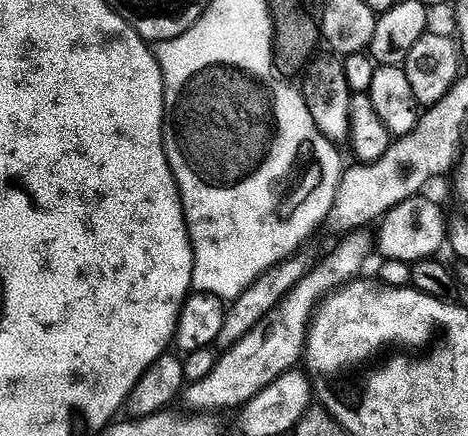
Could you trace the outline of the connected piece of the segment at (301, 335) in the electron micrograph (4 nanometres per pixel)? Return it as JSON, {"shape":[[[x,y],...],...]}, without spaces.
{"shape":[[[366,228],[347,233],[345,237],[346,240],[322,266],[315,265],[304,276],[304,280],[300,280],[300,284],[292,288],[288,297],[276,309],[268,312],[268,316],[264,316],[264,320],[260,320],[260,324],[256,324],[256,328],[252,328],[248,336],[244,336],[244,340],[240,340],[217,359],[208,376],[199,382],[189,383],[183,389],[180,395],[181,405],[194,410],[190,412],[198,416],[213,415],[213,410],[237,411],[303,361],[306,335],[315,310],[327,294],[333,293],[347,282],[355,281],[361,275],[358,273],[365,268],[366,257],[370,250],[372,254],[376,246],[375,235]]]}

